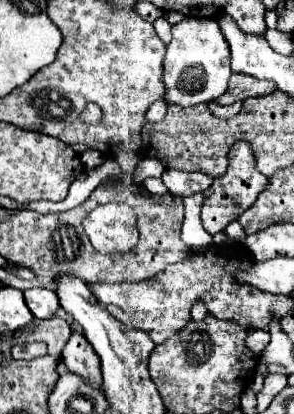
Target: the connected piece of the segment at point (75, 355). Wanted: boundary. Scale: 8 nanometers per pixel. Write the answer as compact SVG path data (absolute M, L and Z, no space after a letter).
M72 333L72 337L68 339L68 343L62 351L62 361L70 373L76 373L94 389L98 389L98 391L102 389L100 359L84 335Z

